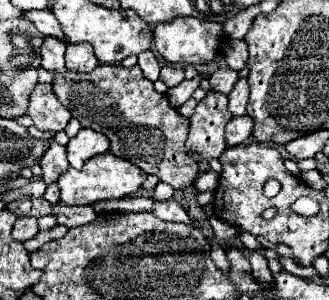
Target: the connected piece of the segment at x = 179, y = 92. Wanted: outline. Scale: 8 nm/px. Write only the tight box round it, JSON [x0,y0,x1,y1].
[167,76,201,108]

